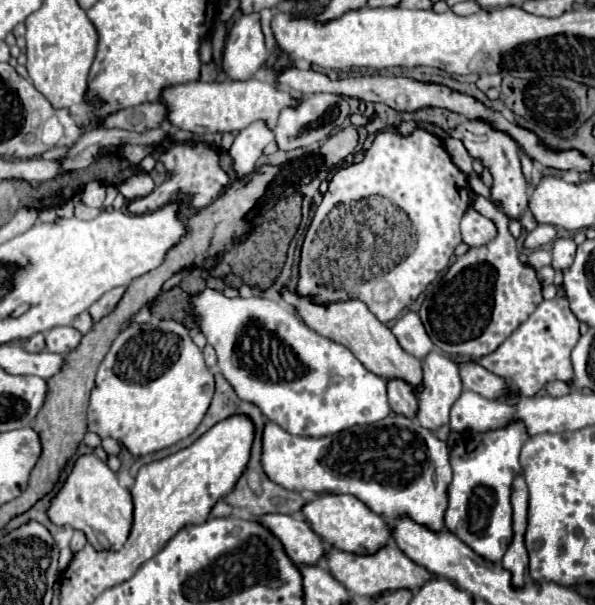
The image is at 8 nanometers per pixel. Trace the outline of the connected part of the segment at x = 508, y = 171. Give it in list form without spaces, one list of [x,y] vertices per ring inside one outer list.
[[[474,119],[474,121],[462,121],[456,131],[454,131],[454,137],[458,137],[468,155],[472,159],[480,159],[480,163],[492,173],[494,177],[494,187],[492,187],[492,199],[494,201],[500,201],[502,203],[502,211],[510,217],[510,219],[520,219],[520,215],[524,213],[526,209],[526,179],[522,175],[522,169],[520,169],[520,159],[518,159],[518,143],[504,131],[498,131],[494,129],[488,121],[482,121],[482,119]]]

